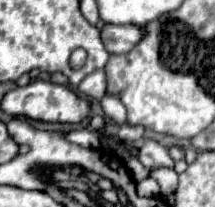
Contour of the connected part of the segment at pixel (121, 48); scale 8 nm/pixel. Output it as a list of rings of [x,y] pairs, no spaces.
[[[108,24],[102,30],[102,42],[110,54],[126,54],[130,52],[138,40],[142,40],[146,30],[136,24],[126,24],[126,26],[114,26]]]

